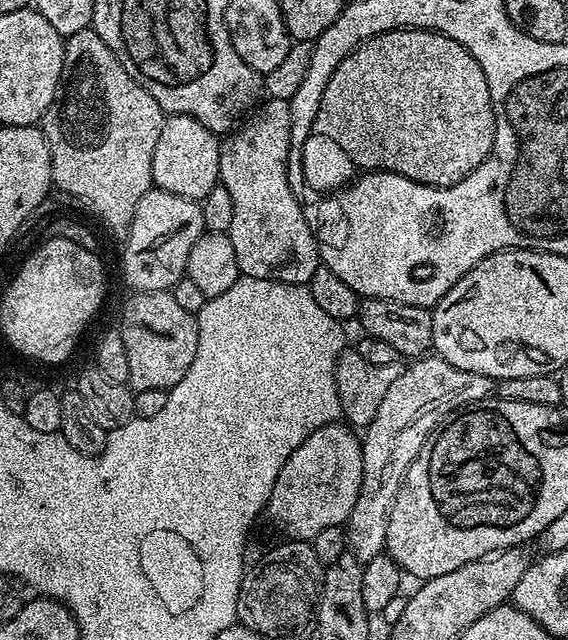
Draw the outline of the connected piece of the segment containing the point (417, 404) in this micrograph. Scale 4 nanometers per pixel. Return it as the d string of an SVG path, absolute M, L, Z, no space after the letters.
M436 353L418 357L408 366L399 373L399 377L395 377L375 417L363 428L360 436L363 481L359 485L359 497L355 497L355 509L351 509L351 517L343 530L348 550L363 565L385 551L393 498L399 493L401 482L419 449L423 449L429 440L429 434L454 411L480 399L488 399L495 391L494 380L467 369L455 369L455 365L443 361Z

